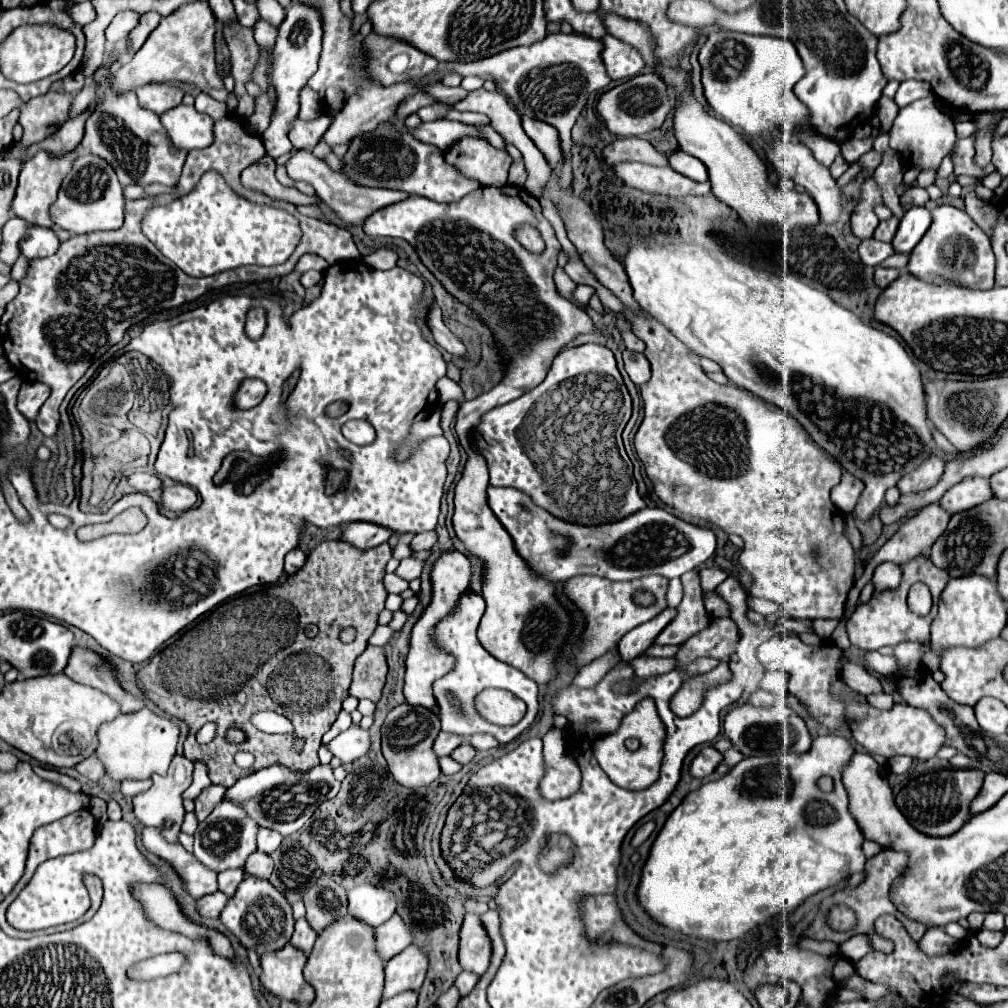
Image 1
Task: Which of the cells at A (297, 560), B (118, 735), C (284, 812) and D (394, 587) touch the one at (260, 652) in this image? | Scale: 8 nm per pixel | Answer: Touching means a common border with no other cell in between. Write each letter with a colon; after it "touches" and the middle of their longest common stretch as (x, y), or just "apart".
A: touches (299, 569)
B: touches (172, 717)
C: touches (271, 765)
D: touches (383, 585)

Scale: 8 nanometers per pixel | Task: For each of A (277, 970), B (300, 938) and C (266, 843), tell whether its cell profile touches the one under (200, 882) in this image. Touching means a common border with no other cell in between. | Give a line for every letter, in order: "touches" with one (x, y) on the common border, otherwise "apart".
A: apart
B: apart
C: apart

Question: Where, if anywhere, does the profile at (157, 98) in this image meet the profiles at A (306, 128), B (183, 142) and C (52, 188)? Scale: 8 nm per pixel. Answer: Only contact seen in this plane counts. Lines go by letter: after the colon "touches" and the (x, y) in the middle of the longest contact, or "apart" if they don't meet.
A: apart
B: touches (170, 109)
C: apart

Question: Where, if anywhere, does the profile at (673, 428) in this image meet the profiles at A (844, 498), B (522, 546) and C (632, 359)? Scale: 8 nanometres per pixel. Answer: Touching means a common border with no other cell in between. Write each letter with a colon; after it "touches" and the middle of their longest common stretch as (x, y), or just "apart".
A: touches (830, 496)
B: touches (692, 520)
C: touches (650, 368)

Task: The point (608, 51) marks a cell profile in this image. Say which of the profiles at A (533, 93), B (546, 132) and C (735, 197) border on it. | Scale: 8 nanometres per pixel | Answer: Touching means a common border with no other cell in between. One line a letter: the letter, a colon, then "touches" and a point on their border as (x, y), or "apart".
A: touches (602, 60)
B: apart
C: touches (631, 46)

